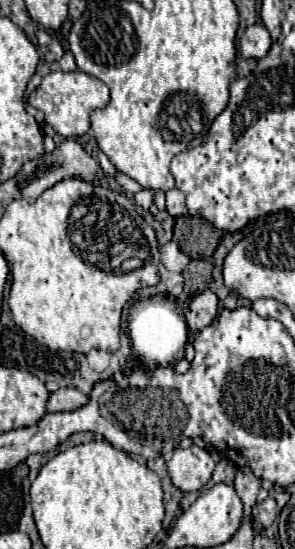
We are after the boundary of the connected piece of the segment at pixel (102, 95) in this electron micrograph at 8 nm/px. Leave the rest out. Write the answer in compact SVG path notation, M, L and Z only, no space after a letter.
M51 71L43 77L41 85L31 91L29 103L45 115L45 121L65 139L81 137L89 131L89 115L95 109L103 109L109 103L109 89L97 77L83 71Z

